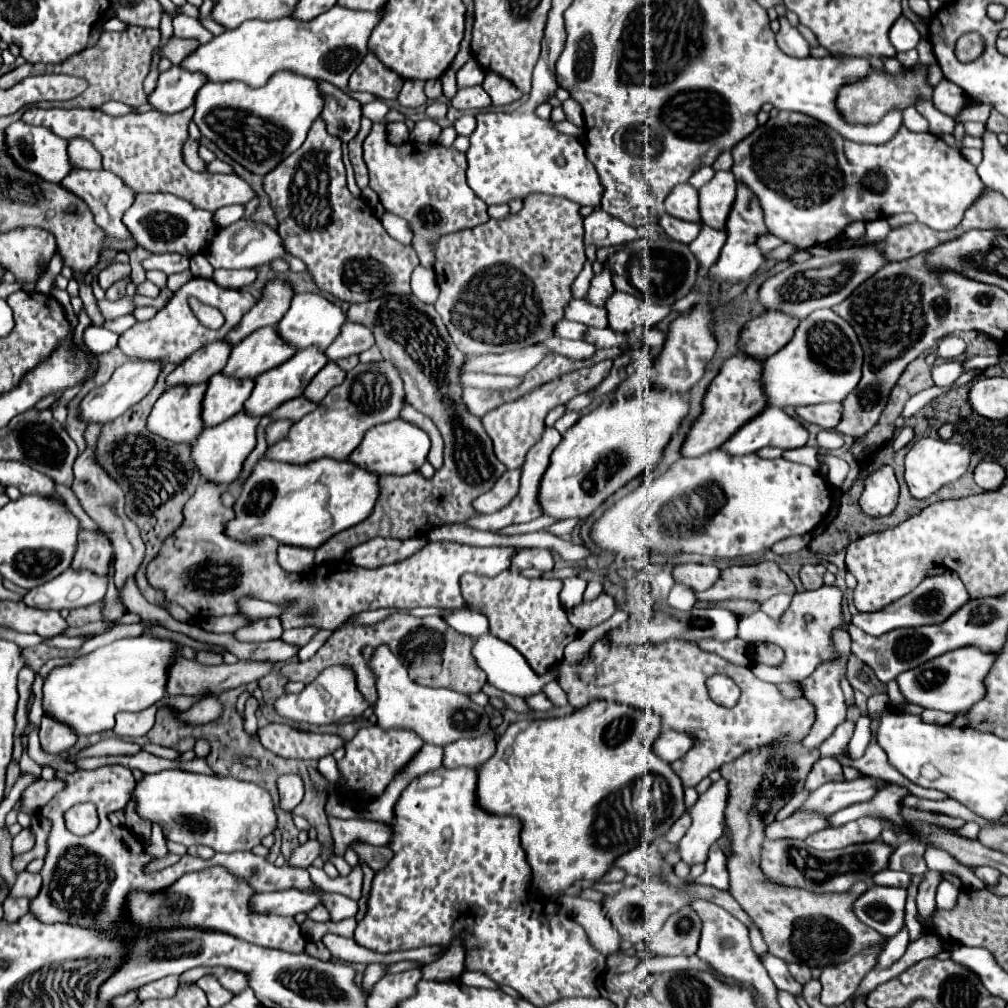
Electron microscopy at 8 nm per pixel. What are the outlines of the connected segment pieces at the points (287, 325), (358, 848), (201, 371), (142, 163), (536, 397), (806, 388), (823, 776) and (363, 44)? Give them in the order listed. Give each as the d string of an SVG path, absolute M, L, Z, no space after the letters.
M305 292L305 294L295 294L289 312L283 316L283 320L277 324L277 330L281 334L281 338L293 346L297 346L299 350L309 348L313 344L317 344L321 350L325 350L341 332L341 326L345 324L347 316L343 314L343 310L329 302L327 298L323 298L321 294L315 292Z
M351 842L349 848L353 848L359 856L359 862L367 864L373 872L383 870L393 858L393 850L389 846L371 846L367 842Z
M227 340L211 342L205 348L191 354L185 362L181 362L169 376L167 386L175 384L201 384L207 382L213 374L221 372L227 364L227 358L231 354L231 344Z
M189 106L177 114L163 112L131 112L125 116L109 116L101 110L89 108L31 108L23 114L23 122L33 126L45 126L57 136L66 140L85 138L95 150L103 156L103 168L115 172L133 188L135 192L167 192L179 198L185 198L197 208L215 212L223 206L231 204L247 204L255 198L255 190L241 180L237 174L209 174L209 172L193 172L181 158L183 142L189 138L187 124L193 118L195 108Z
M603 360L603 362L599 362L591 368L581 368L577 372L569 372L569 374L561 376L559 380L553 380L553 382L537 388L535 392L527 394L521 400L517 400L513 404L503 404L503 406L495 408L493 412L485 414L483 416L483 426L485 426L487 434L493 440L497 458L507 468L521 468L529 448L533 444L537 444L537 440L541 440L541 432L545 430L545 416L549 414L549 410L553 410L559 404L567 404L571 398L575 398L579 394L585 394L585 392L593 390L609 374L611 364L613 364L613 360Z
M815 310L801 320L795 336L777 354L765 360L763 384L771 406L809 406L841 402L861 380L863 348L855 330L833 310Z
M819 758L817 764L813 764L813 770L807 776L805 788L815 790L815 788L819 788L821 784L825 784L829 780L835 780L835 782L843 780L841 764L835 758Z
M333 6L329 12L303 22L293 16L281 20L247 20L235 30L227 30L221 36L213 38L209 44L199 46L189 54L181 66L191 72L203 72L209 82L229 82L239 80L251 88L263 86L275 72L291 70L313 80L325 80L337 86L341 92L349 94L362 104L376 100L368 92L353 92L347 88L351 72L367 56L367 40L373 28L381 22L383 10L365 12L351 10L345 6Z

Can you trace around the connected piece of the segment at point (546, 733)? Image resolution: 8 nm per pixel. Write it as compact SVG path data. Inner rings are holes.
M595 700L565 718L513 722L499 738L495 756L479 768L477 798L481 808L487 808L493 814L499 812L521 818L521 846L527 852L531 870L535 872L535 882L539 884L537 892L559 898L561 890L569 888L575 880L601 878L615 858L641 844L641 838L647 834L643 832L645 822L647 830L655 836L655 828L671 828L671 824L685 812L681 778L673 772L671 764L661 760L653 750L653 744L663 730L665 724L651 712L645 714L645 710L633 706ZM655 784L659 784L663 792L657 792L655 818L651 818L653 810L649 808L649 814L639 814L633 806L633 798L635 790L657 790ZM617 828L635 828L639 834L609 834Z

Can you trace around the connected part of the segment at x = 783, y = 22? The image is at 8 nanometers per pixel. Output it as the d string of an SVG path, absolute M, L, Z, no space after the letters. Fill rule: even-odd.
M785 16L779 18L780 30L776 34L779 48L787 55L804 58L810 55L810 46L801 33L794 28Z

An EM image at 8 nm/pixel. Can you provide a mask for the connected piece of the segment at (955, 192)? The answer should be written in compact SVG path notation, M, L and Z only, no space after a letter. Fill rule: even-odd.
M779 112L763 126L757 126L749 138L737 142L731 152L735 160L731 172L735 174L735 178L745 182L761 200L769 232L801 248L827 244L839 238L845 226L855 220L871 222L901 212L915 214L919 222L933 230L953 230L963 220L965 208L969 208L971 202L975 202L985 188L975 172L975 166L969 164L961 156L961 152L949 148L935 134L915 134L903 124L893 140L875 146L845 140L841 134L829 130L827 124L821 124L811 116L799 112L783 116L783 112ZM895 150L903 150L903 158L897 158Z

